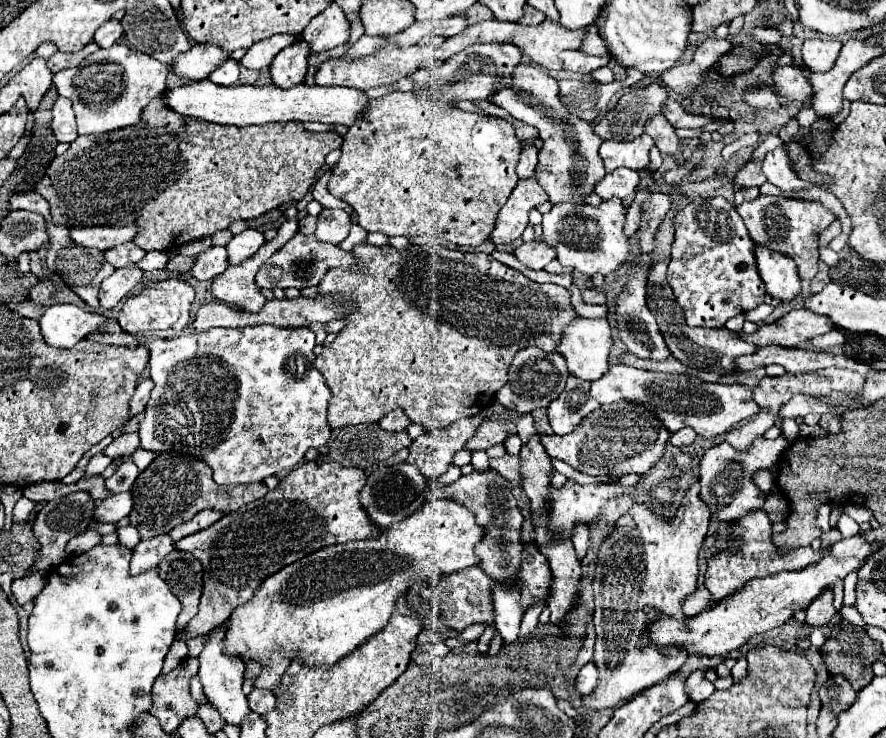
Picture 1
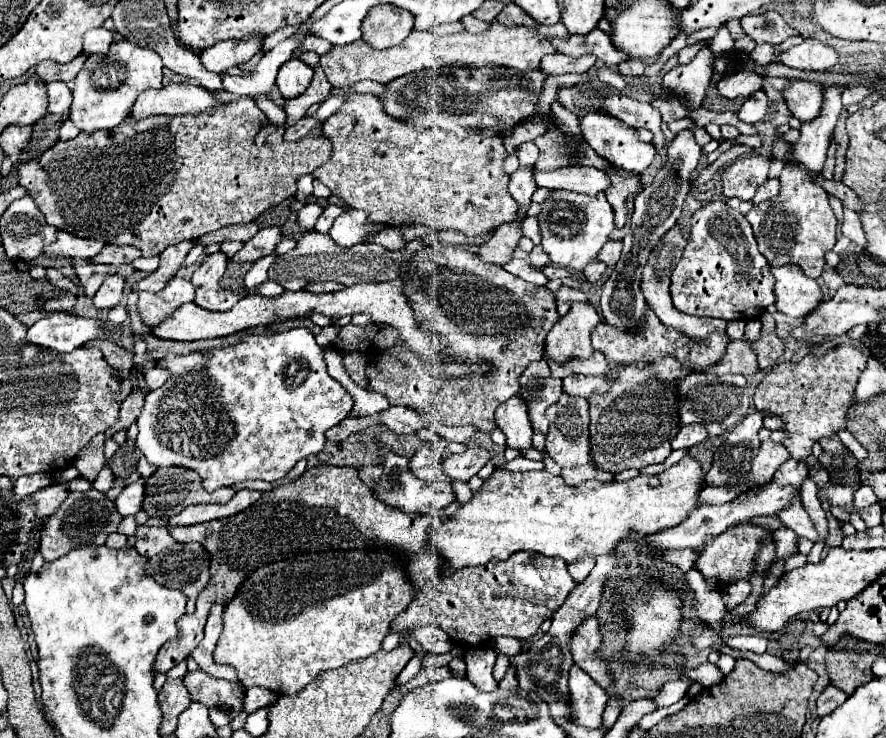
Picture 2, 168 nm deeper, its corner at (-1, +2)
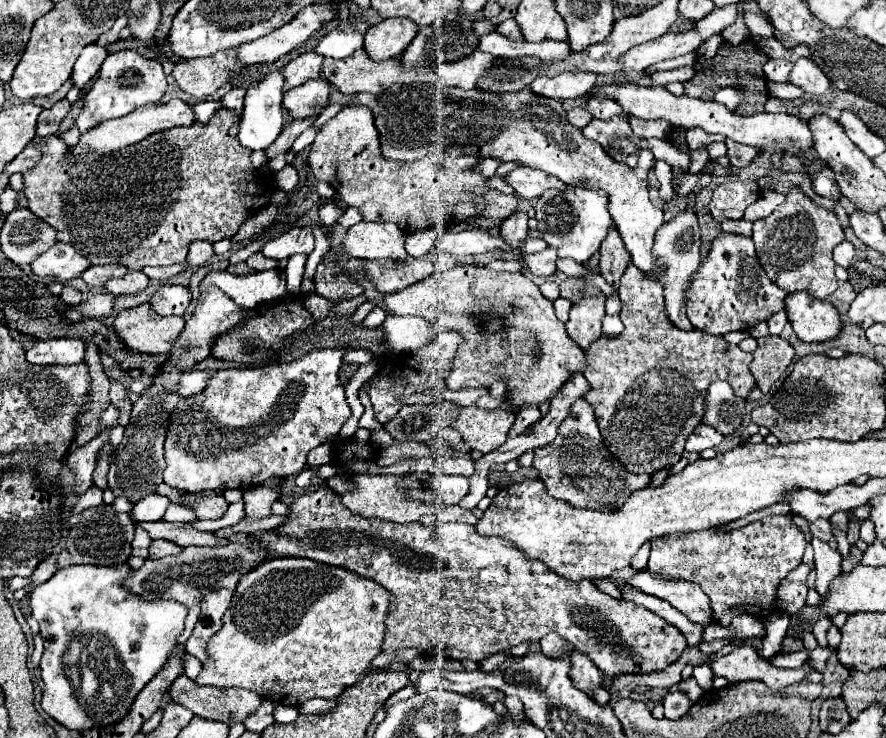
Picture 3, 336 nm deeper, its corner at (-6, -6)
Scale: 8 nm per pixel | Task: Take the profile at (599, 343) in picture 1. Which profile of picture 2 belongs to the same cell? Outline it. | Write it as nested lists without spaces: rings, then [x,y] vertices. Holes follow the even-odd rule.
[[[587,302],[571,304],[571,310],[555,322],[547,334],[547,352],[563,362],[569,358],[589,358],[591,348],[591,330],[601,322],[597,310]]]

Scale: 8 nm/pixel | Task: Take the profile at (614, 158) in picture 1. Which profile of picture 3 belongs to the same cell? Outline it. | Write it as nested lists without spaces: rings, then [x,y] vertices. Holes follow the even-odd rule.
[[[592,120],[588,126],[584,126],[584,136],[590,140],[596,140],[604,146],[604,150],[608,152],[608,156],[612,156],[614,160],[624,162],[630,168],[636,168],[638,164],[638,152],[640,152],[640,138],[632,132],[630,124],[626,120]],[[622,136],[626,136],[626,140],[636,142],[636,152],[634,154],[624,154],[622,152]]]

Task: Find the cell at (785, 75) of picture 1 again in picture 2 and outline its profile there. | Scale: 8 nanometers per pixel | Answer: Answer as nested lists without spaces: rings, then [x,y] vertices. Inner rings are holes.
[[[789,80],[789,86],[783,90],[783,96],[787,100],[787,106],[791,114],[799,122],[815,120],[823,108],[823,94],[821,88],[813,82],[803,80]]]

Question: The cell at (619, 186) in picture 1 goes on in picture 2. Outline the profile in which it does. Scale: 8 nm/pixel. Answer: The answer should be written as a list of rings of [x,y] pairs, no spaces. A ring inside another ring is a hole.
[[[567,166],[557,170],[535,170],[535,182],[539,188],[549,190],[573,190],[581,194],[595,196],[603,192],[611,182],[603,170],[587,166]]]

